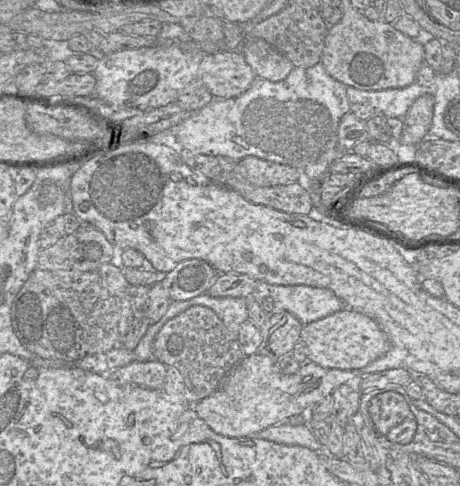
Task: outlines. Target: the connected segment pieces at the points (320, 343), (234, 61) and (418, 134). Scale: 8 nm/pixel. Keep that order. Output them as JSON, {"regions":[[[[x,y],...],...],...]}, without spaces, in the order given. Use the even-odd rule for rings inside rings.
{"regions":[[[[344,308],[303,326],[301,337],[308,349],[308,360],[323,367],[359,370],[380,358],[387,350],[387,338],[369,316]]],[[[239,50],[204,54],[198,77],[215,99],[233,98],[244,93],[256,75]]],[[[424,95],[418,98],[403,117],[404,130],[401,143],[417,146],[428,135],[434,112],[434,97]]]]}

